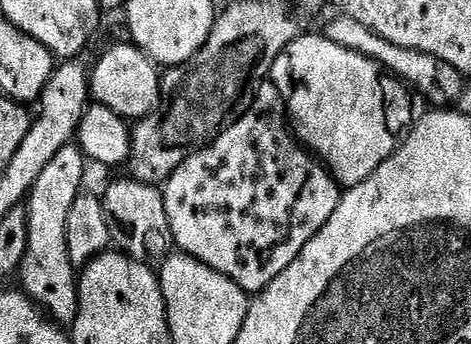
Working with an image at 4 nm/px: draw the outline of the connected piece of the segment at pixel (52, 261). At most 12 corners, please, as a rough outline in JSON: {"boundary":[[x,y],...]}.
{"boundary":[[69,145],[26,200],[25,295],[55,322],[78,317],[66,221],[86,160]]}

